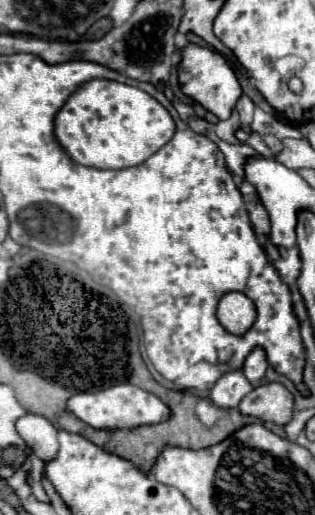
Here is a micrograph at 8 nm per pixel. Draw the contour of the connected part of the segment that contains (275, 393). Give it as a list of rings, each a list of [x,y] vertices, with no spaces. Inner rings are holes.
[[[278,381],[262,383],[242,399],[238,409],[262,421],[286,425],[294,415],[294,395]]]

